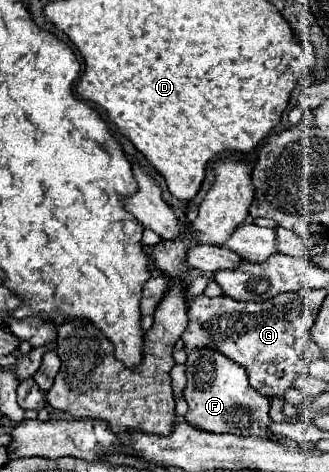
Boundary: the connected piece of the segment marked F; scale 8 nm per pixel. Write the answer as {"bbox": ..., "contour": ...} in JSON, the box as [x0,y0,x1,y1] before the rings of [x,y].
{"bbox":[185,347,271,437],"contour":[[[201,347],[187,351],[187,389],[185,401],[189,403],[189,413],[185,417],[187,423],[211,431],[211,433],[235,433],[235,435],[257,435],[257,437],[271,437],[269,425],[269,401],[259,395],[249,385],[247,373],[239,363],[227,359],[223,353]]]}

